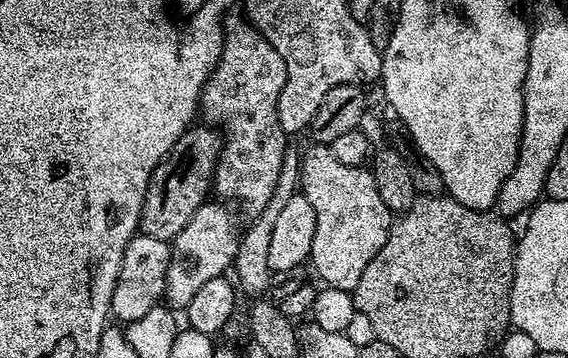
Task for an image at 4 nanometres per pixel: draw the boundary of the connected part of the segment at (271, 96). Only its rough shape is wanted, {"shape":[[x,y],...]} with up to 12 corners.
{"shape":[[252,24],[225,35],[199,113],[223,134],[220,200],[267,206],[287,67]]}

